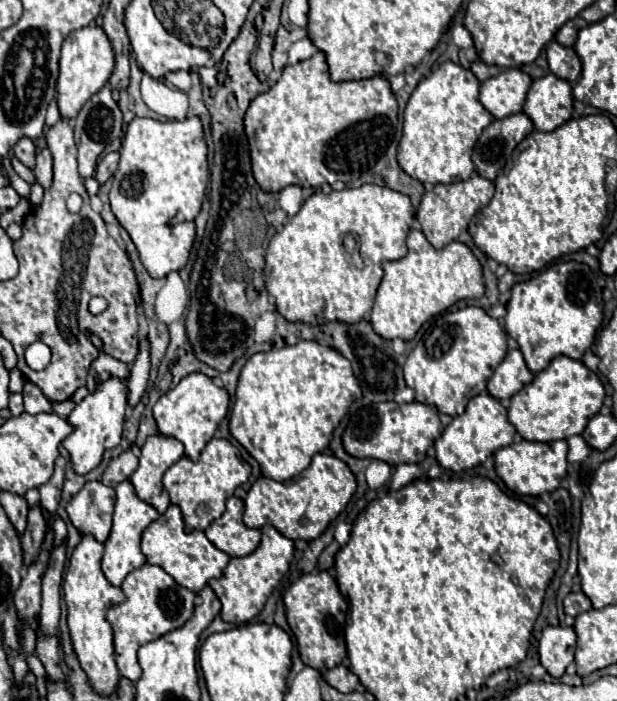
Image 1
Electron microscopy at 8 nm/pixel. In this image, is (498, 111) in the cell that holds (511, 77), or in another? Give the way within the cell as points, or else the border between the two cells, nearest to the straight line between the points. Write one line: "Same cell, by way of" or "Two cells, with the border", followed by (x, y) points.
Same cell, by way of (520, 95), (505, 110)

